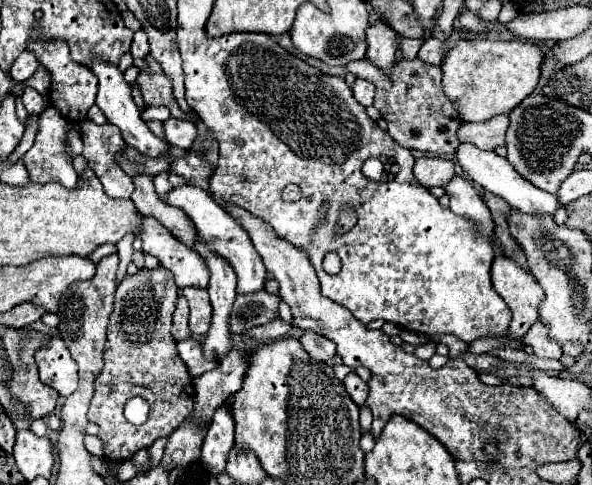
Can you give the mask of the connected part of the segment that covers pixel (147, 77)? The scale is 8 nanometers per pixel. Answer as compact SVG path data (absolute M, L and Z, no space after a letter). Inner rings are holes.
M147 56L149 62L149 70L141 70L137 76L137 84L141 88L141 96L145 100L147 106L167 106L171 110L173 118L187 118L187 114L183 114L173 98L173 88L169 78L165 78L161 74L161 68L157 66L157 62L153 62L151 56Z

